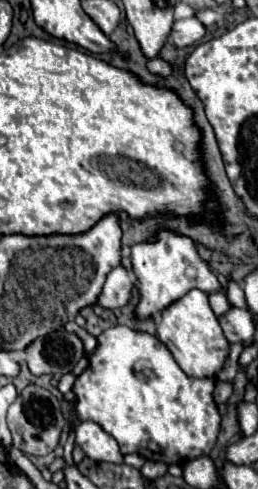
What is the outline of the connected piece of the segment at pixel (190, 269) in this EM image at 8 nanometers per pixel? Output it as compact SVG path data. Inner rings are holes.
M161 228L161 230L157 230L153 240L133 244L131 252L133 252L131 254L133 272L139 280L139 294L141 294L141 300L135 308L135 312L141 320L159 314L171 302L175 302L177 298L187 294L191 288L201 288L205 294L215 294L215 292L223 290L217 276L201 260L199 252L197 252L197 244L189 236L183 236L175 230Z

